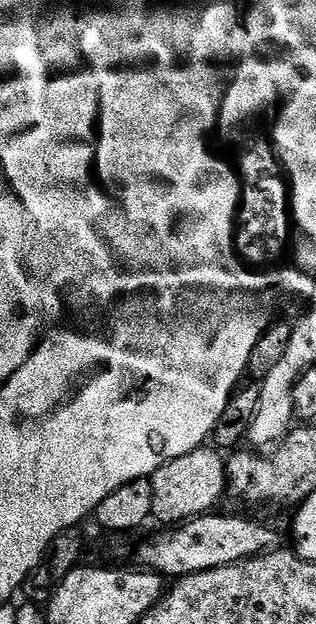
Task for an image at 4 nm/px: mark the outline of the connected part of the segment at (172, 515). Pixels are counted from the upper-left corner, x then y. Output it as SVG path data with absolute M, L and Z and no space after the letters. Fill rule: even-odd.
M202 447L159 467L152 475L153 483L153 517L161 520L165 527L177 527L195 517L204 517L206 513L216 510L217 500L227 493L225 480L226 458L216 448Z

